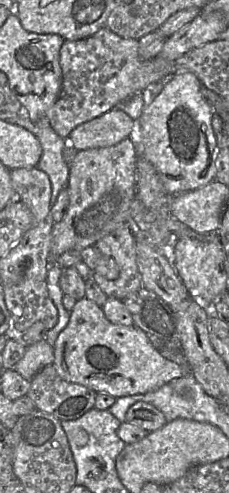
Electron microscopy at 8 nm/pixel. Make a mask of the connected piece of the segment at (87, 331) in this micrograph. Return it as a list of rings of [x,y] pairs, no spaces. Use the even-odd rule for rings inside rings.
[[[86,297],[76,300],[69,313],[69,322],[59,333],[53,345],[54,360],[52,365],[62,379],[118,398],[154,391],[171,380],[184,375],[183,368],[164,358],[153,347],[147,335],[141,329],[133,325],[125,326],[110,322],[105,317],[102,308]]]

